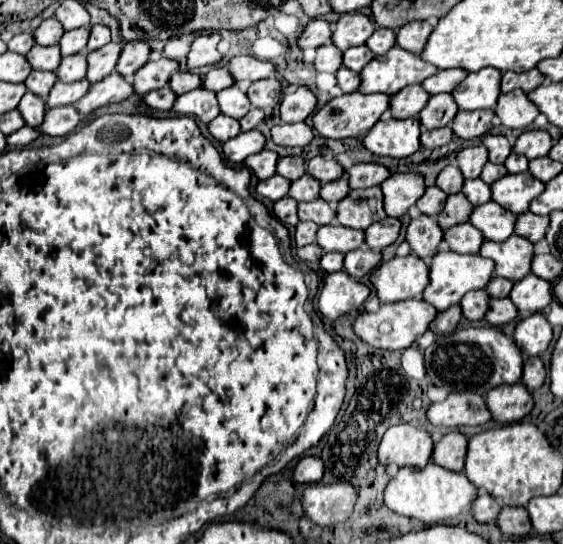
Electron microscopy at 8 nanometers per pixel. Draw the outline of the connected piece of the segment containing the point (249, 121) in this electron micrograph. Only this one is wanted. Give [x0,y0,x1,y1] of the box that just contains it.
[240,108,264,132]

